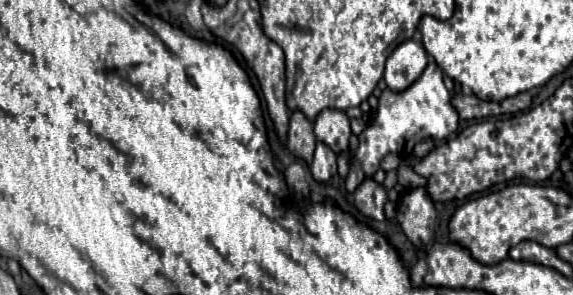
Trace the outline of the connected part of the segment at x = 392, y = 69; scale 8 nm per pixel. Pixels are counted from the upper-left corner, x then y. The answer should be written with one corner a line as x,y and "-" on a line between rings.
405,40
387,58
385,82
393,92
409,88
427,66
427,52
421,42

